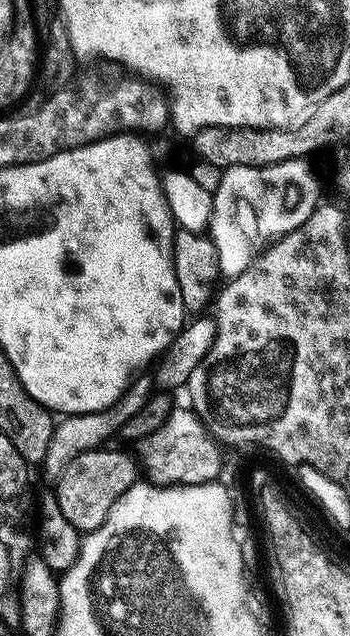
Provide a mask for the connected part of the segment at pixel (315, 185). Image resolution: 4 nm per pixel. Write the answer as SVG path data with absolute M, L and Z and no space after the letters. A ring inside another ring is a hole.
M292 158L291 160L283 160L279 164L271 164L270 166L227 166L220 171L221 179L217 182L217 190L214 189L212 191L213 215L209 218L207 234L208 237L212 238L215 244L219 268L221 269L221 274L224 275L226 279L238 278L269 243L277 241L277 239L285 234L295 232L295 228L299 228L299 224L303 224L303 220L307 220L307 216L311 216L311 212L317 209L319 203L322 201L321 182L317 179L317 174L313 171L311 163L312 161L310 161L309 158Z

